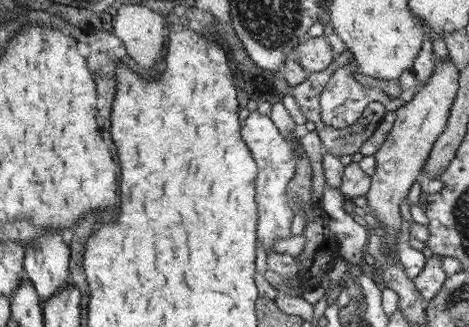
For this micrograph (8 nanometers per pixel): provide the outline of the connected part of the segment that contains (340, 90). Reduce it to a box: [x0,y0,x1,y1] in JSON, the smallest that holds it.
[319,61,417,129]

